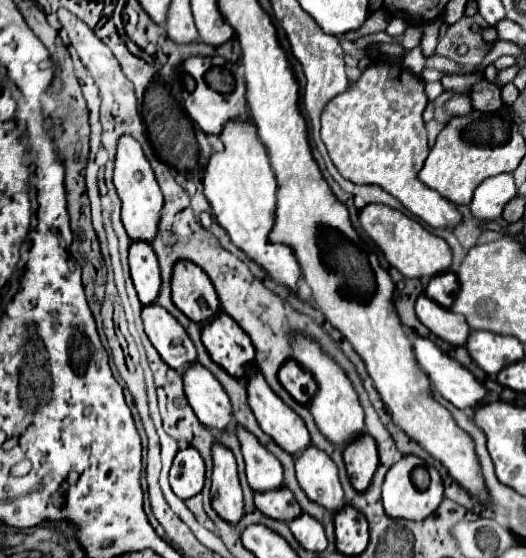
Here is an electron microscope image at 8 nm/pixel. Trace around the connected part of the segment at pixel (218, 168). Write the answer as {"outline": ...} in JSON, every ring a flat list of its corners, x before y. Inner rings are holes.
{"outline":[[230,122,224,126,224,134,218,134,218,138,224,144,224,150,212,152,202,170,204,194,212,206,214,218,224,226,238,248,258,262,274,280,290,286,296,292,300,266,294,252,286,244,272,244,268,240,276,212,276,178,270,168,268,152,258,140,254,122]]}

